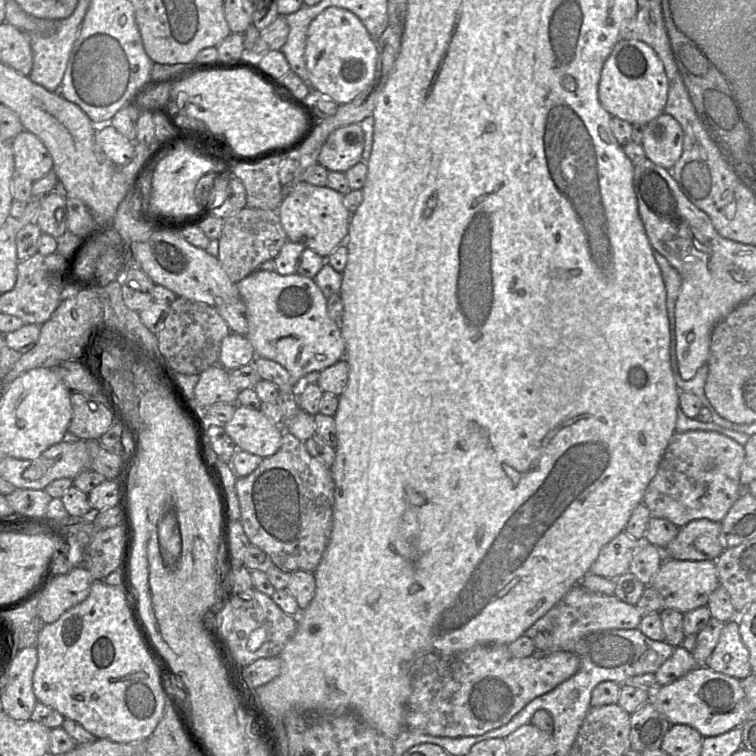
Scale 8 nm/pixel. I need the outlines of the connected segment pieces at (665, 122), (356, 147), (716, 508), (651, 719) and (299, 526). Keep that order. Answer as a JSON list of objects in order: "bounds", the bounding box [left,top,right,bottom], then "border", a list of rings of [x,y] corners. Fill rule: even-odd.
[{"bounds":[641,113,682,170],"border":[[[663,113],[645,125],[641,145],[651,162],[670,170],[682,154],[682,128],[672,116]]]},{"bounds":[318,123,364,172],"border":[[[360,123],[341,126],[326,138],[318,163],[328,171],[346,172],[361,161],[363,147],[364,133]]]},{"bounds":[643,430,744,527],"border":[[[703,430],[675,432],[656,475],[646,489],[643,503],[649,509],[652,517],[667,519],[678,527],[683,527],[701,518],[721,522],[740,497],[740,475],[744,458],[744,446],[720,433]]]},{"bounds":[630,701,671,753],"border":[[[651,701],[646,702],[630,716],[631,749],[640,753],[659,749],[671,725]]]},{"bounds":[235,431,335,573],"border":[[[284,431],[279,450],[263,458],[251,474],[239,477],[235,488],[241,512],[240,521],[250,543],[267,553],[274,565],[284,571],[305,570],[314,573],[327,547],[333,526],[335,483],[330,467],[313,457],[305,442]]]}]

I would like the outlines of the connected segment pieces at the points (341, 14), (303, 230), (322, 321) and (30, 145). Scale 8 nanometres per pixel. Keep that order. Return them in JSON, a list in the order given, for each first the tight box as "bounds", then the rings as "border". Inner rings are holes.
[{"bounds":[305,7,377,105],"border":[[[328,7],[311,21],[305,46],[309,86],[338,105],[352,101],[368,87],[376,71],[377,57],[377,41],[351,11]]]},{"bounds":[277,181,350,258],"border":[[[306,181],[284,185],[287,188],[277,212],[287,239],[301,243],[326,258],[339,246],[346,245],[350,212],[344,195],[328,186],[315,186]]]},{"bounds":[236,270,346,386],"border":[[[256,270],[236,285],[247,307],[246,337],[256,357],[281,364],[296,381],[296,386],[303,385],[307,373],[321,372],[344,359],[346,345],[340,326],[329,316],[327,297],[314,279],[298,272],[281,275],[276,271]]]},{"bounds":[11,130,53,182],"border":[[[23,130],[11,140],[11,146],[16,175],[35,182],[52,170],[53,159],[48,149],[33,133]]]}]

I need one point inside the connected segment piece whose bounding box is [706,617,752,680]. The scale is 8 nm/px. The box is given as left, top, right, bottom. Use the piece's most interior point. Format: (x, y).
(731, 657)

